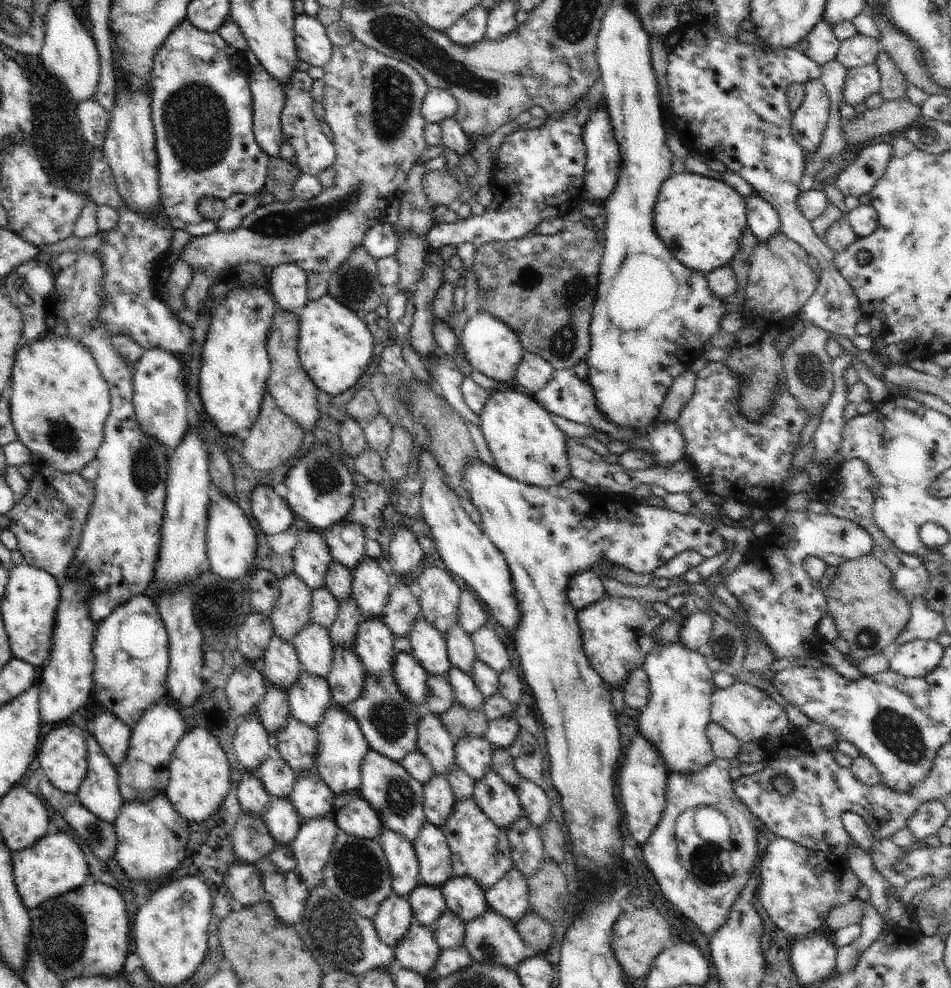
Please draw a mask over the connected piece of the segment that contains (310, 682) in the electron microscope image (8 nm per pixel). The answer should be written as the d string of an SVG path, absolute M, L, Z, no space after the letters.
M304 670L287 694L291 716L310 727L317 728L332 706L332 691L327 681Z

